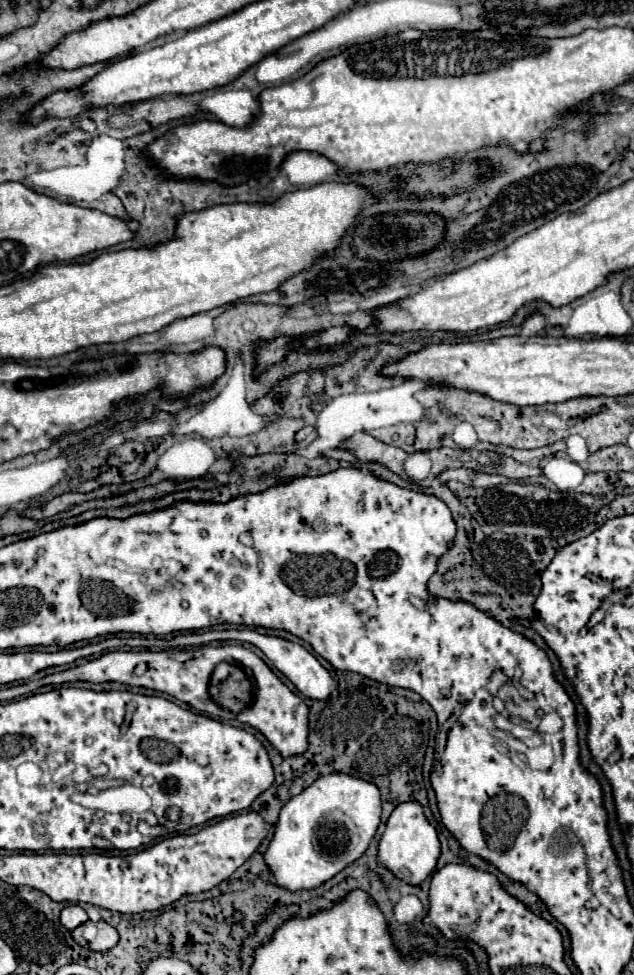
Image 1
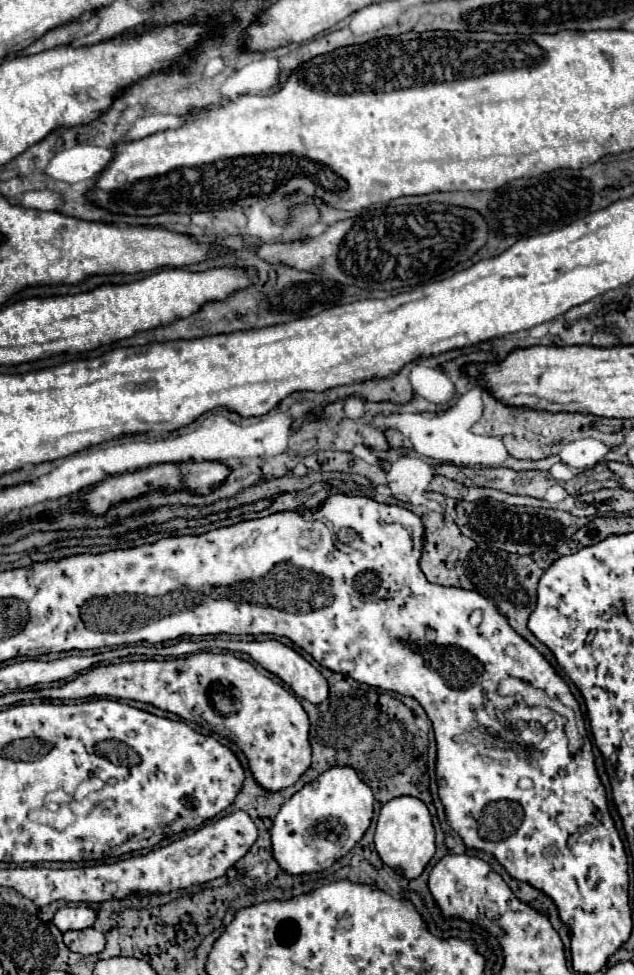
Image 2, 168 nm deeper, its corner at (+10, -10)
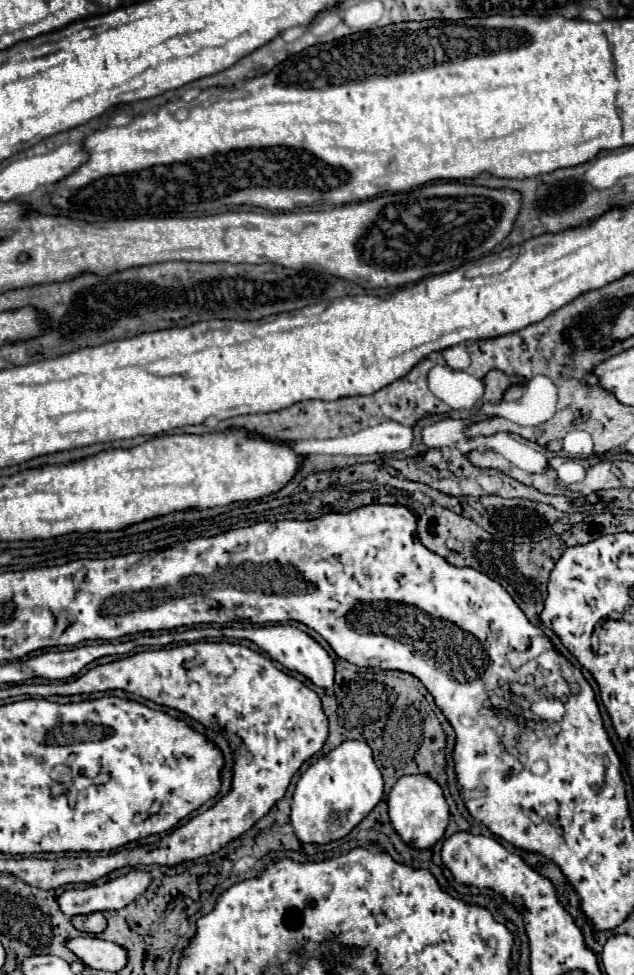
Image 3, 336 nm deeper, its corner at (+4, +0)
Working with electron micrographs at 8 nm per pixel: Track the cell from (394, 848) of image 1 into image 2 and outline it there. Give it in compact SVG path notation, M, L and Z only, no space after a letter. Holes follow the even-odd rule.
M396 797L396 799L388 801L380 809L380 815L378 815L374 845L376 845L376 851L378 851L380 859L384 861L384 865L388 865L390 869L396 869L406 879L420 877L436 853L432 817L430 817L430 811L426 809L426 805L416 797Z

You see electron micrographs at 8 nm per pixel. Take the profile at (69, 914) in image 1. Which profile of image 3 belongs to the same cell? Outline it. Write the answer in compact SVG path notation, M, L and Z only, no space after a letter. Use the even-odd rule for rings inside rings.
M130 871L102 885L68 889L58 897L58 905L68 917L86 915L94 911L122 909L138 895L142 895L150 887L150 881L152 877L148 871Z

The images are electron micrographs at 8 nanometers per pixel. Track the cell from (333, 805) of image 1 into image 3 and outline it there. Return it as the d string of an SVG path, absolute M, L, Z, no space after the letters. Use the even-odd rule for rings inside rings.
M344 741L316 763L296 783L292 797L292 827L302 843L328 843L348 835L382 799L384 779L366 741Z

